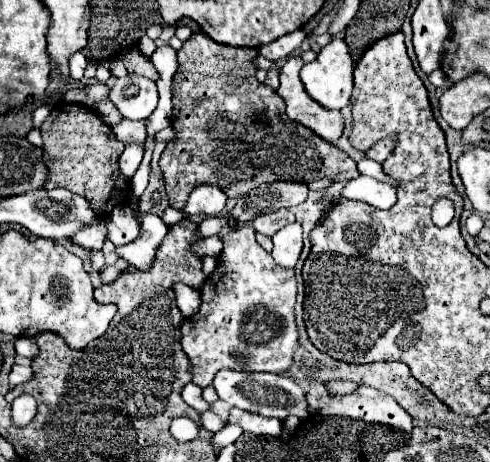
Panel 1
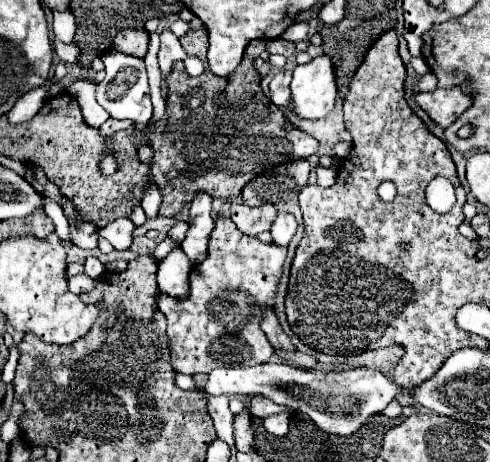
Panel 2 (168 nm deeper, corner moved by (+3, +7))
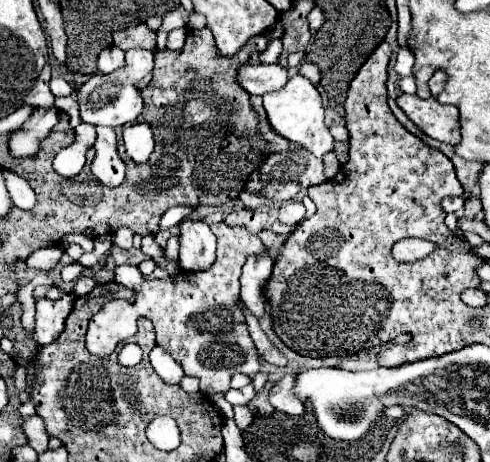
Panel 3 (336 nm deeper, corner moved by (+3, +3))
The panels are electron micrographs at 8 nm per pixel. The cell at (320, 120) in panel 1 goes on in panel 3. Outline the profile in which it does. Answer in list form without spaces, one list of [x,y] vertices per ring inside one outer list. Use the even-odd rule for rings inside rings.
[[[246,63],[246,65],[240,65],[236,73],[236,81],[242,85],[242,89],[248,95],[264,95],[268,91],[280,91],[288,81],[288,71],[278,63],[274,65]]]

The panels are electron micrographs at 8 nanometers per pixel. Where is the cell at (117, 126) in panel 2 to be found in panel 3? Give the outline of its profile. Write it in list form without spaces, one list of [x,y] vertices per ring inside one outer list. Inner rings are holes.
[[[96,127],[96,157],[92,161],[94,177],[106,187],[118,187],[124,181],[124,161],[116,153],[116,133],[112,127]]]

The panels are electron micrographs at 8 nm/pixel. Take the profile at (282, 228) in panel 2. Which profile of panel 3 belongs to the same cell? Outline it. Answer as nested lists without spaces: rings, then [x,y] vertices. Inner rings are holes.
[[[284,201],[280,207],[280,221],[288,225],[298,225],[304,219],[304,205],[298,201]]]

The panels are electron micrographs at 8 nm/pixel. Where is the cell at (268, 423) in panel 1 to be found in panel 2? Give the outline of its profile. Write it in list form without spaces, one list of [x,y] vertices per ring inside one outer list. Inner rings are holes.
[[[254,397],[250,401],[250,407],[248,407],[248,413],[252,417],[258,417],[258,419],[264,419],[268,415],[274,415],[274,413],[286,413],[288,409],[282,409],[282,405],[276,405],[274,401],[268,401],[264,397]]]

